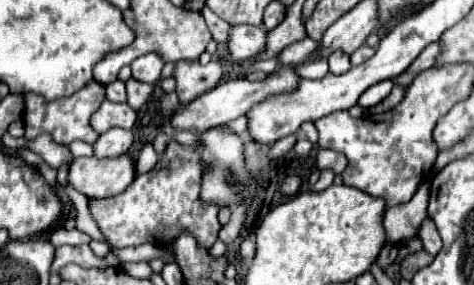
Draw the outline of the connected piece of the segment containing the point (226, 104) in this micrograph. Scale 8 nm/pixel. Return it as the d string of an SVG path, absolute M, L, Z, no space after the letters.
M277 67L275 73L271 73L267 79L263 81L249 81L249 79L229 79L221 85L217 85L215 89L203 93L201 97L197 97L195 101L191 101L191 105L187 105L187 113L183 113L183 109L179 109L173 117L171 117L171 125L175 129L185 129L185 131L207 131L219 125L225 125L241 115L245 115L253 105L261 103L265 97L269 97L271 93L289 93L295 91L297 83L301 77L295 75L295 71L291 67Z

